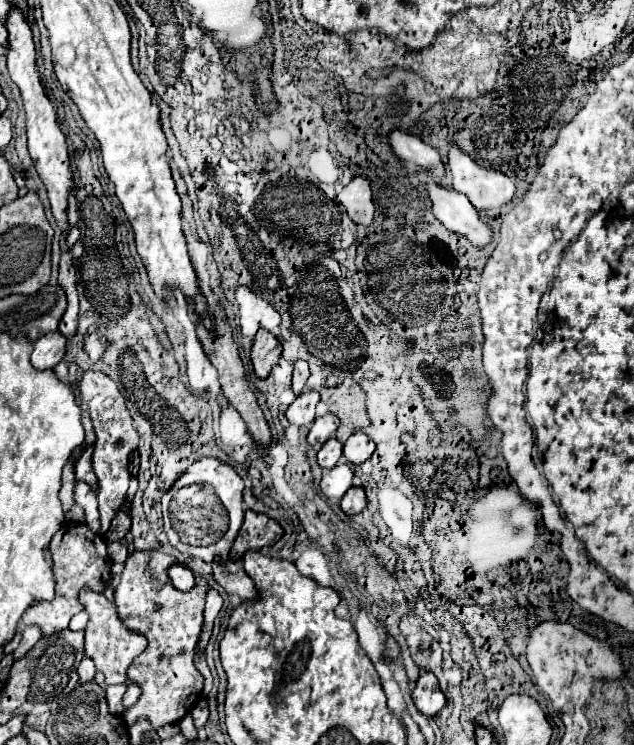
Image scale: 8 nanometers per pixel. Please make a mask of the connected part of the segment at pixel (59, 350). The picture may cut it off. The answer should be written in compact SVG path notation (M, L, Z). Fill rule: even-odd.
M60 332L44 334L34 342L32 366L38 370L54 368L66 354L66 338Z

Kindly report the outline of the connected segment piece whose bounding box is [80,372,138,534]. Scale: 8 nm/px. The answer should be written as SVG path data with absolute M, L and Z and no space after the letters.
M84 372L80 380L80 394L84 404L90 410L94 432L96 432L96 444L94 444L94 472L100 484L98 490L98 510L100 510L100 534L106 534L114 514L124 502L130 472L128 472L128 456L138 446L138 432L132 426L132 418L128 414L128 408L124 404L124 398L118 390L118 386L102 372Z

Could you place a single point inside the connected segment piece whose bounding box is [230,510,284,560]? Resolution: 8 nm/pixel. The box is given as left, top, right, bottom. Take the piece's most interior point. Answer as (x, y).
(258, 530)

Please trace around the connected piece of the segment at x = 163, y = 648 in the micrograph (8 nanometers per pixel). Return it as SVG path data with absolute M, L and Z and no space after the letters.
M132 552L126 560L120 584L114 590L114 602L118 606L120 620L138 634L148 638L146 650L134 658L128 668L128 680L142 688L138 702L124 712L126 724L134 724L140 716L146 716L154 728L180 722L198 702L204 686L204 678L194 666L194 646L202 628L204 600L208 582L194 574L194 588L190 592L176 590L168 576L172 564L182 564L174 556L162 552Z

